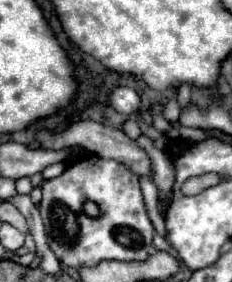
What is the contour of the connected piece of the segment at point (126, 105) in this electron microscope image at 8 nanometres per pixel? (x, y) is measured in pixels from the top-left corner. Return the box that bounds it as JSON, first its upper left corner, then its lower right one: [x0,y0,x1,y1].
[111,88,141,114]

